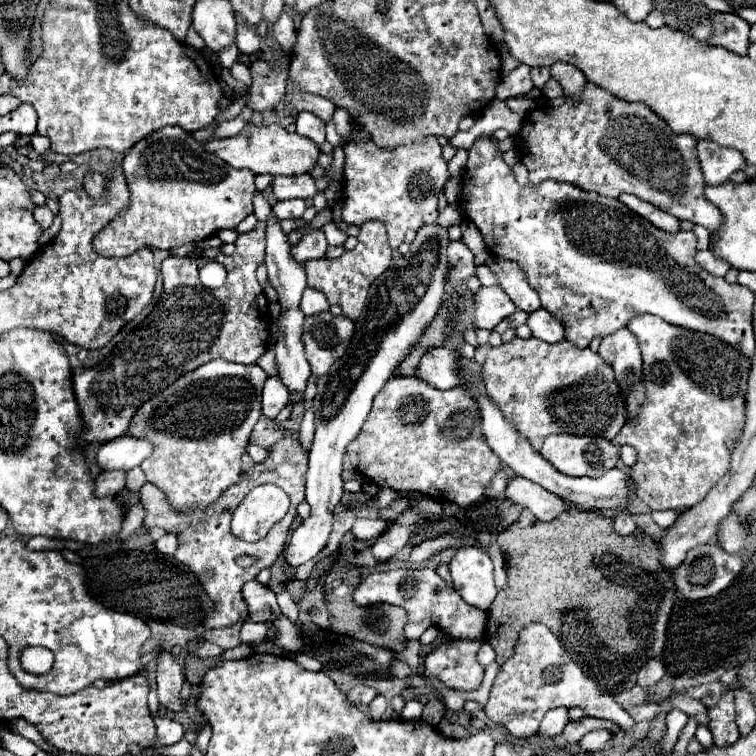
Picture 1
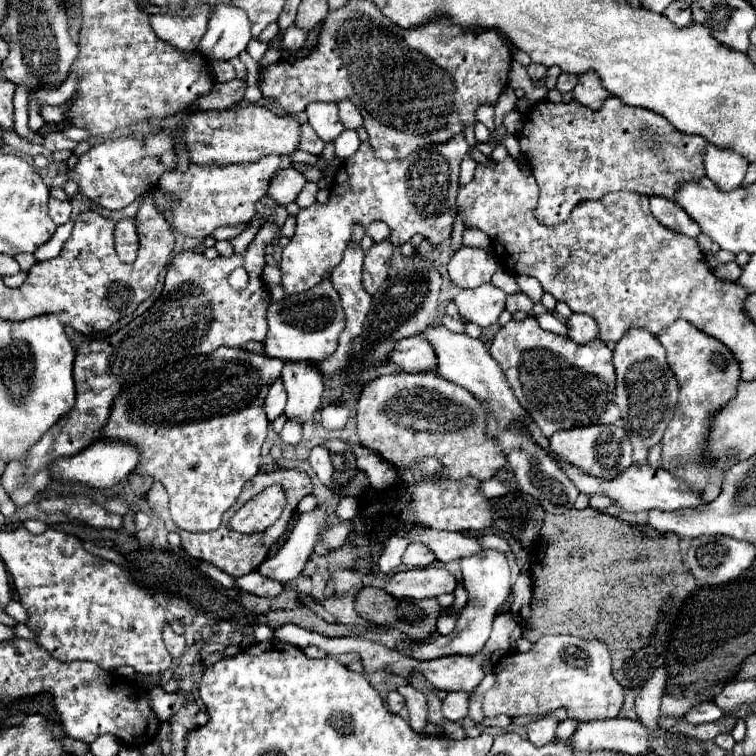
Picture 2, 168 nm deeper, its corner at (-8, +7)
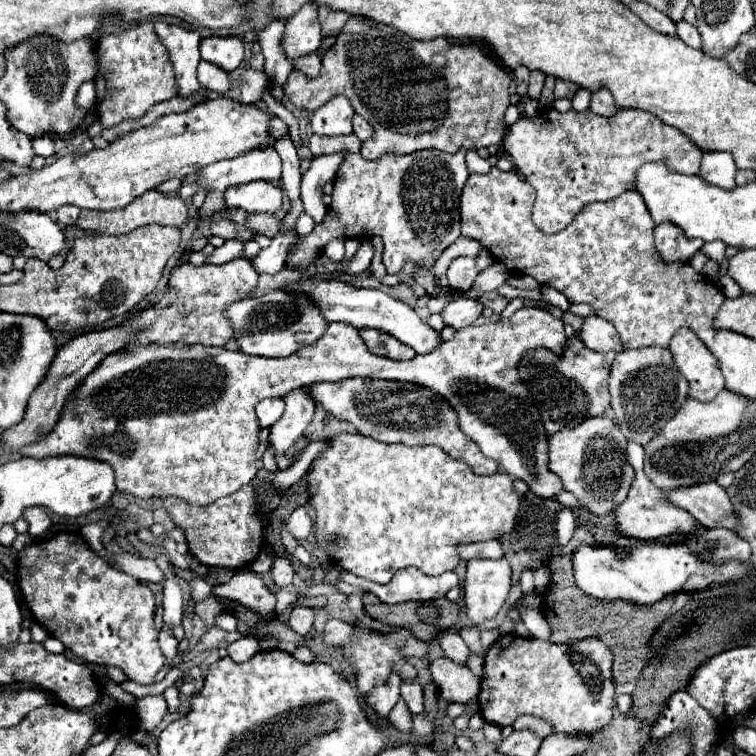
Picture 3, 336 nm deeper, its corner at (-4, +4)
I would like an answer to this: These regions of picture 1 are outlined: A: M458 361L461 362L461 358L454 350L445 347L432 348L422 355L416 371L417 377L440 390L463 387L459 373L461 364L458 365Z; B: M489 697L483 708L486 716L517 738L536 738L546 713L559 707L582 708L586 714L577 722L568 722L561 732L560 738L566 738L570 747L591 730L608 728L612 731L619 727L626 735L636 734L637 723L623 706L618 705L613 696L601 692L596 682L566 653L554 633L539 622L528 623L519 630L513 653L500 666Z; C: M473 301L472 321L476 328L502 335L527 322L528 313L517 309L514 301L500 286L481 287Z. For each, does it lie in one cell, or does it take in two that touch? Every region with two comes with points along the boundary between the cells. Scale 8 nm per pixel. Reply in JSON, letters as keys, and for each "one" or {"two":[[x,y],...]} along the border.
{"A":"one","B":{"two":[[586,716],[612,720],[618,726]]},"C":{"two":[[517,309],[503,319],[493,331]]}}

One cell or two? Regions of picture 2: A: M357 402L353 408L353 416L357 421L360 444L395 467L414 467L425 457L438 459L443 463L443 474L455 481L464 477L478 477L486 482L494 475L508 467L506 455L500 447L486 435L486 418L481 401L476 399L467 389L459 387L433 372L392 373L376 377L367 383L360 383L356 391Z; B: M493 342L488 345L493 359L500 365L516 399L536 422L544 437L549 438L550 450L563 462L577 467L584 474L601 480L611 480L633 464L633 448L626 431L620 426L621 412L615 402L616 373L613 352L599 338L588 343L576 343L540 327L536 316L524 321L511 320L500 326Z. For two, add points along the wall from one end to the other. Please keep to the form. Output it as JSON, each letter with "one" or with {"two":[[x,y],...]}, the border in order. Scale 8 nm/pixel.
{"A":"one","B":{"two":[[619,425],[616,423],[596,423],[573,426],[558,430],[549,438]]}}

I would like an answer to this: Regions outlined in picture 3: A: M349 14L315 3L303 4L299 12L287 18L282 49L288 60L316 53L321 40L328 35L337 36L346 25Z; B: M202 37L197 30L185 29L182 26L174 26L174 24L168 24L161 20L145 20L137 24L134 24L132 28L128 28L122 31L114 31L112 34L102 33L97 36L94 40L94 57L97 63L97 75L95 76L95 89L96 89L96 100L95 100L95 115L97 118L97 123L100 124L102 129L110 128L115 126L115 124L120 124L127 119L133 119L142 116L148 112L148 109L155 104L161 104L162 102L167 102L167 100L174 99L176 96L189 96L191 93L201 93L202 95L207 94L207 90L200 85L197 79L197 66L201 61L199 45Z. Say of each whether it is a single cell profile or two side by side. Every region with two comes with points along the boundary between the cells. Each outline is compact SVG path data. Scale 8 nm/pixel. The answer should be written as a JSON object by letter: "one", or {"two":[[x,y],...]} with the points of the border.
{"A":{"two":[[318,7],[318,21],[323,35]]},"B":{"two":[[154,20],[152,23],[153,31],[167,51],[179,94]]}}

